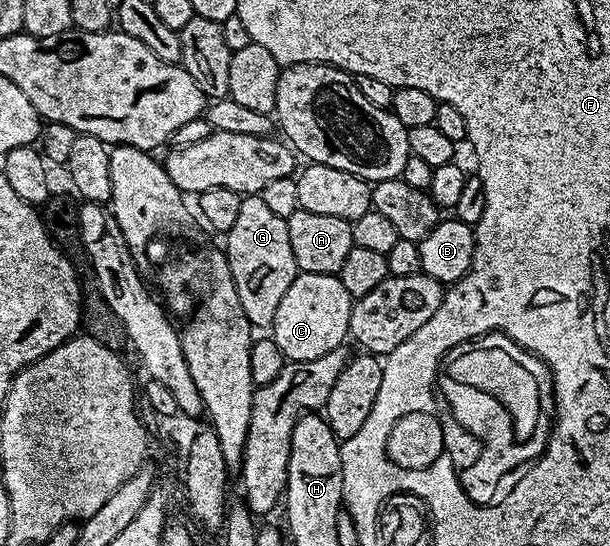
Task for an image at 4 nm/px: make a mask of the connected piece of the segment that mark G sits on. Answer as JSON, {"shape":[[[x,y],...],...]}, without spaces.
{"shape":[[[260,194],[245,195],[231,230],[224,236],[224,253],[243,313],[257,329],[271,327],[278,305],[299,273],[286,221],[269,209]]]}

